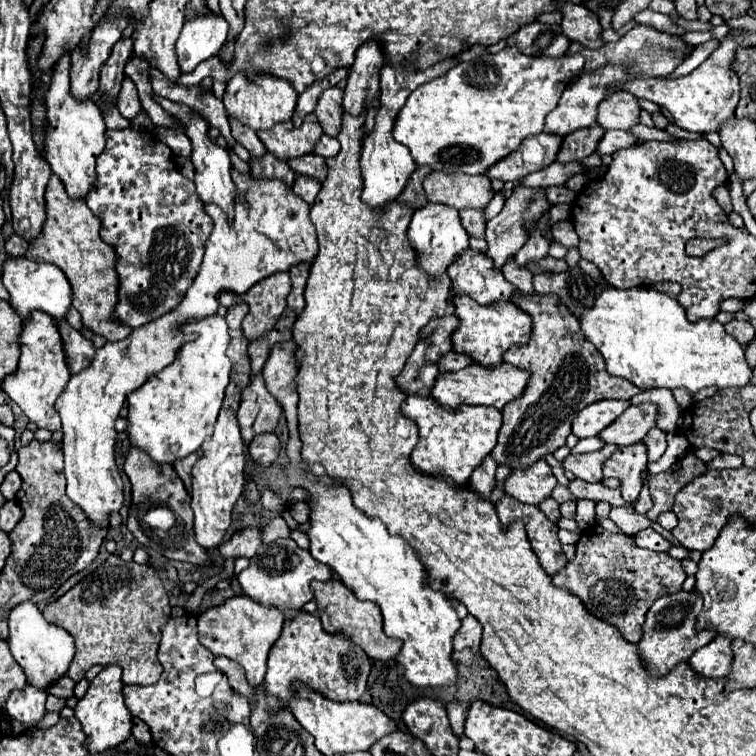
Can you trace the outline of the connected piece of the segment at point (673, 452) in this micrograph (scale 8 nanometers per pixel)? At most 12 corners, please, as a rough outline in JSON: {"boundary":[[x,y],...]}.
{"boundary":[[676,431],[668,433],[666,453],[648,463],[648,477],[668,471],[690,451]]}

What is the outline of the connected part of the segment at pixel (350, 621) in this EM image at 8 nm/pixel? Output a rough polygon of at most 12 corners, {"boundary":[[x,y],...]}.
{"boundary":[[330,579],[312,583],[322,627],[374,661],[394,661],[402,641],[384,635],[376,603]]}

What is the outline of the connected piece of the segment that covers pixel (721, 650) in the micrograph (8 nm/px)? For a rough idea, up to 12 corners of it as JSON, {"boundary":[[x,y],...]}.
{"boundary":[[716,635],[688,663],[702,677],[726,677],[730,639]]}

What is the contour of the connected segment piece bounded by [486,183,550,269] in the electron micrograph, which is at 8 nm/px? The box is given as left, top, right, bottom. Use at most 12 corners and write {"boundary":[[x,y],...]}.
{"boundary":[[516,183],[488,221],[488,257],[502,269],[550,203],[544,187]]}

